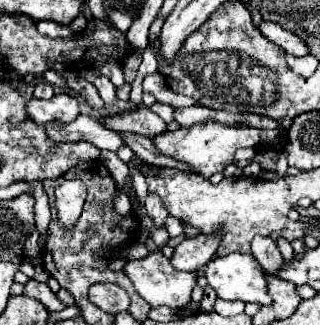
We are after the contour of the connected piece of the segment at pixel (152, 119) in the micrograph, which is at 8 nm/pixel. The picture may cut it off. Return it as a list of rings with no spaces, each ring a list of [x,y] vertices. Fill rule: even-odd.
[[[140,107],[136,111],[128,111],[106,119],[106,127],[112,131],[132,131],[144,137],[156,137],[168,129],[166,123],[148,107]]]

